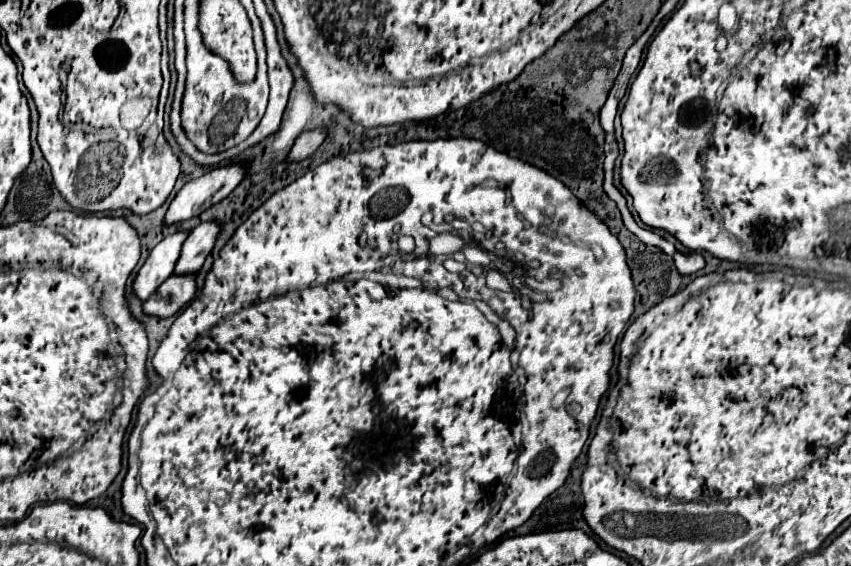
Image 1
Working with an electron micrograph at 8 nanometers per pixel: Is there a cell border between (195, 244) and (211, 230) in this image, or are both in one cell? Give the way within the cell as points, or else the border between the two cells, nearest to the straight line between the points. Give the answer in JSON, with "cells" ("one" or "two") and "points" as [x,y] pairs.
{"cells":"one","points":[[205,240]]}

